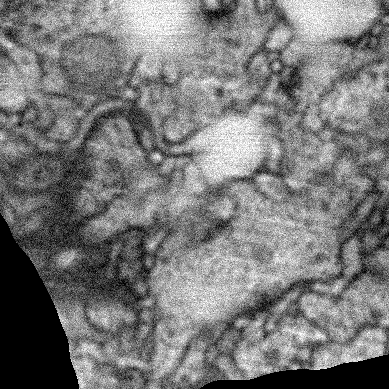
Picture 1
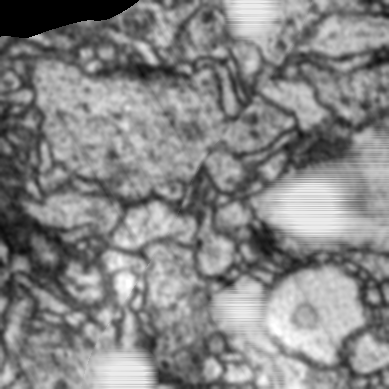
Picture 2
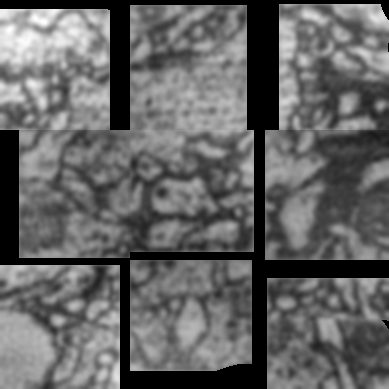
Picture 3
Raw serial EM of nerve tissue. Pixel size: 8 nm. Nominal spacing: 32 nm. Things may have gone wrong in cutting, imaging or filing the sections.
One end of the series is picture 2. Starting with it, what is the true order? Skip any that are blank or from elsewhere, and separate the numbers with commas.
2, 3, 1

